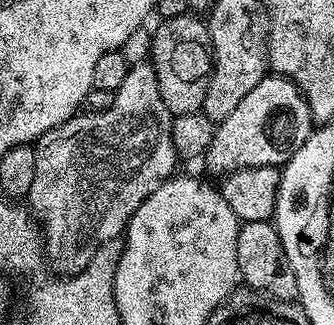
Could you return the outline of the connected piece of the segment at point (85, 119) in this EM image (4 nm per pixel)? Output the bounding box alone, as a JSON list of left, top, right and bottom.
[25,64,177,275]

